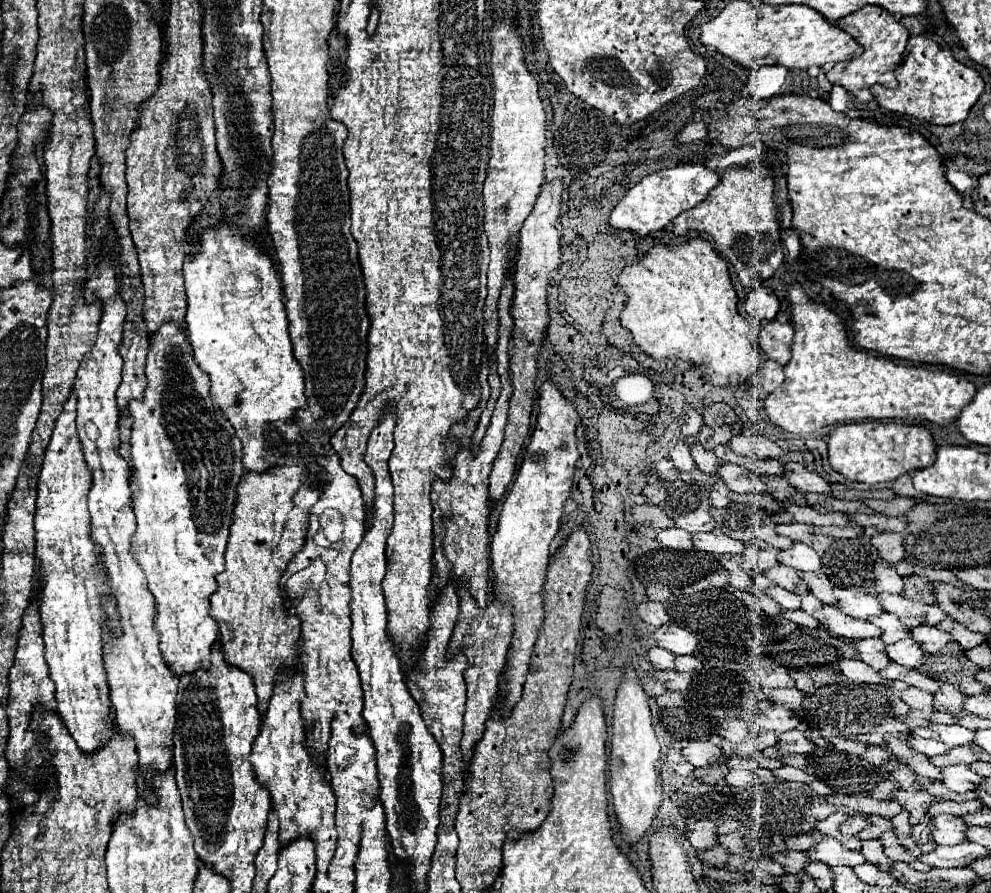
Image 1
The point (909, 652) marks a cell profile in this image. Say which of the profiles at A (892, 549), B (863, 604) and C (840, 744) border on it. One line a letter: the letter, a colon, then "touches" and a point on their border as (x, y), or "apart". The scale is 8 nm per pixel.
A: apart
B: apart
C: apart

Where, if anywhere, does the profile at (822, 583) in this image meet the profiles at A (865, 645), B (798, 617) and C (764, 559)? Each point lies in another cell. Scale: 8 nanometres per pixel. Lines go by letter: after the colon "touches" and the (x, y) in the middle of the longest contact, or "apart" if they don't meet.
A: apart
B: apart
C: apart

